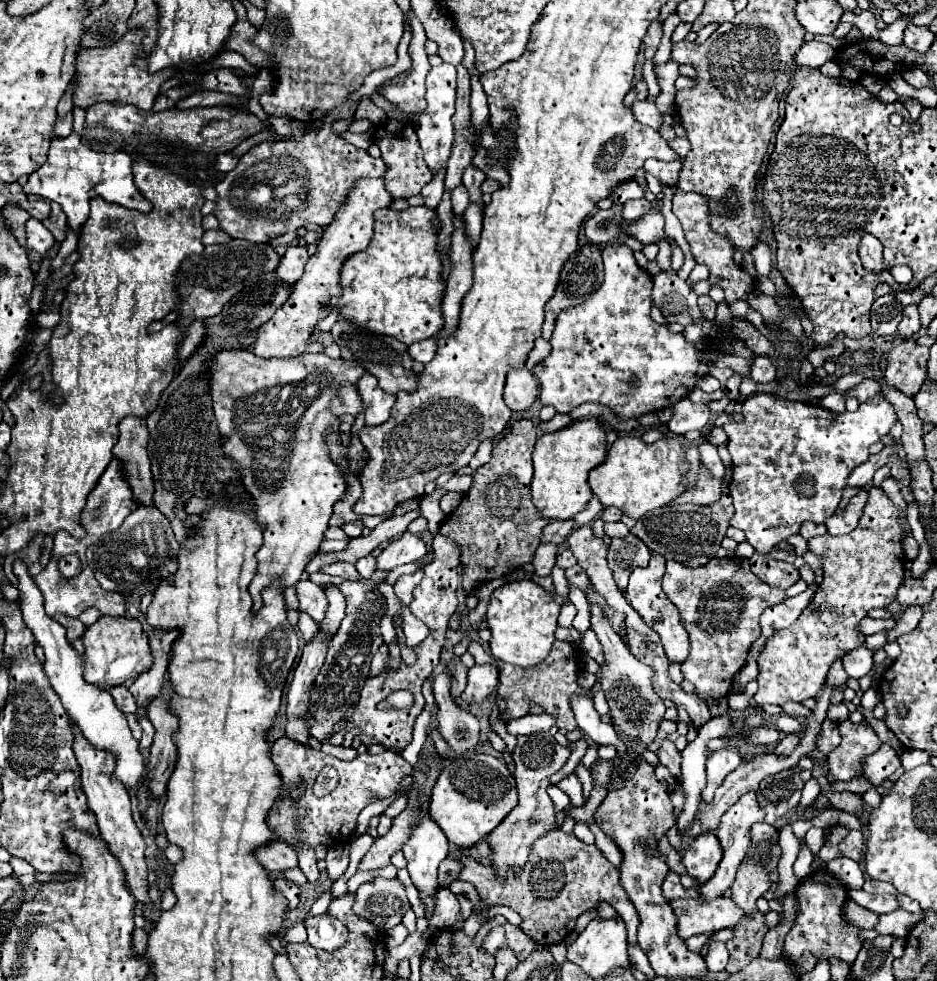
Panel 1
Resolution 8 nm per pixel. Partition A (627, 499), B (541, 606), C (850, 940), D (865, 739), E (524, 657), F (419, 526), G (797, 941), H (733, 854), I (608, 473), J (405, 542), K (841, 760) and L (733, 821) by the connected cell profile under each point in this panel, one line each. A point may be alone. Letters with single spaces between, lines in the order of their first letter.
A I
B E
C G
D K
F
H L
J

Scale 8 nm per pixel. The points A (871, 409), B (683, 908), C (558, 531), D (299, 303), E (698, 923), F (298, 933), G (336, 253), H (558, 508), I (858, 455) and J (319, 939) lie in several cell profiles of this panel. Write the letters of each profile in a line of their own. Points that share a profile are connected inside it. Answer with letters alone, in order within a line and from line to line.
A I
B E
C
D G
F
H
J

